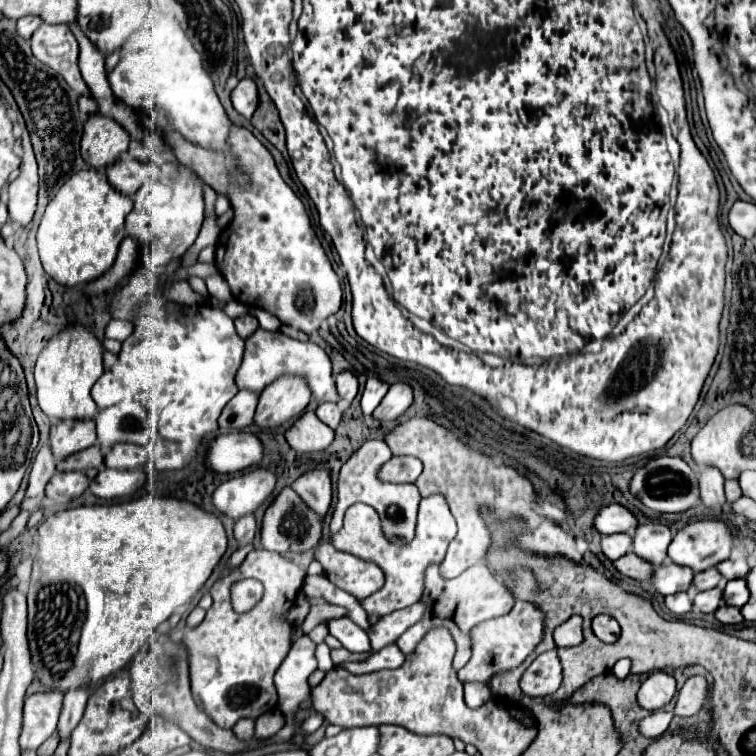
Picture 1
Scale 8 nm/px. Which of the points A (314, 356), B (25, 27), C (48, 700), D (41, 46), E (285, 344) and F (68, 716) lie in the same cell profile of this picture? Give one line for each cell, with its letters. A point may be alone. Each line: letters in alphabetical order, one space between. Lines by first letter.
A E
B
C
D
F

